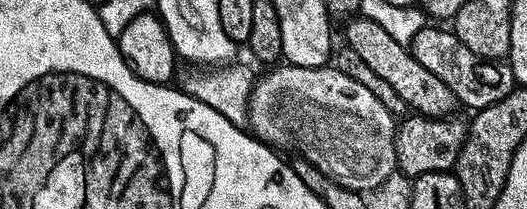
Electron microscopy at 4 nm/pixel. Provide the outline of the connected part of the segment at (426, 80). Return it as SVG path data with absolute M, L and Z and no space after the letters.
M359 16L348 21L345 27L346 45L370 67L370 70L377 72L377 75L397 92L407 105L408 111L424 118L450 118L456 113L457 99L453 91L445 88L445 84L441 84L441 80L433 76L433 72L429 72L422 64L417 64L410 49L397 44L397 40L393 40L393 36L389 36L389 32L381 28L381 24L373 24L373 20Z

